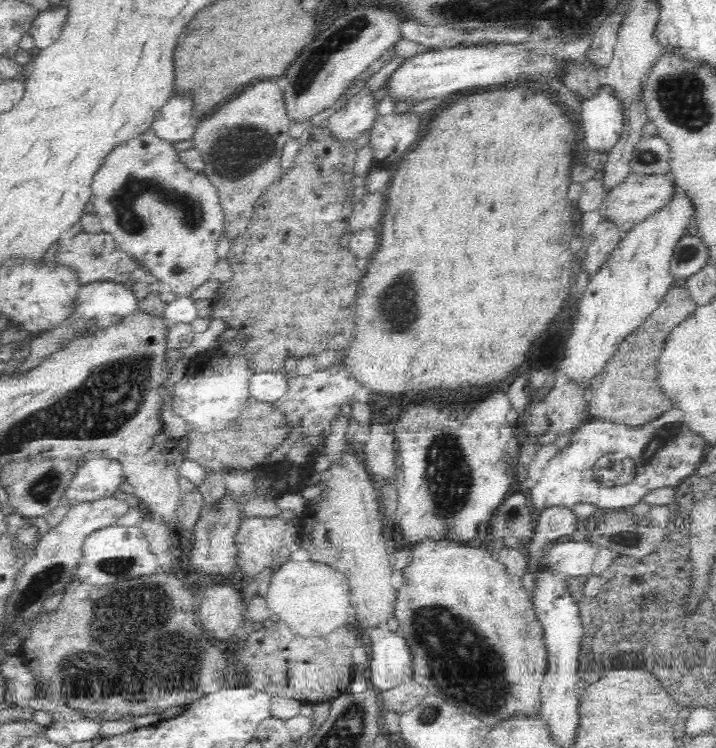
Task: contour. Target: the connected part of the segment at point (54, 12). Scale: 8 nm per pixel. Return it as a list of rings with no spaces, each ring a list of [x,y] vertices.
[[[51,3],[50,8],[40,13],[33,20],[30,33],[34,37],[35,51],[51,46],[61,36],[61,31],[66,25],[70,8]]]

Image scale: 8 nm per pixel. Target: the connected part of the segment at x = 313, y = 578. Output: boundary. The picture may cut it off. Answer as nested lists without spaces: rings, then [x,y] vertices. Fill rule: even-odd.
[[[301,546],[282,560],[271,576],[267,591],[268,602],[266,604],[274,614],[278,614],[290,626],[290,630],[294,634],[300,634],[304,638],[308,638],[308,636],[326,636],[326,634],[330,634],[332,630],[336,630],[338,626],[342,626],[348,620],[348,608],[352,606],[350,600],[348,600],[349,591],[344,575],[334,567],[312,561],[308,551]]]

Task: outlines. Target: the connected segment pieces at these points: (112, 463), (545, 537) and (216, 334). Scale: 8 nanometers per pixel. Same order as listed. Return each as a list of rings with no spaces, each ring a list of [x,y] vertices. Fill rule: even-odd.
[[[93,458],[81,463],[66,490],[70,503],[94,501],[113,496],[124,481],[121,462],[116,458]]]
[[[551,505],[537,513],[535,534],[525,542],[526,551],[529,553],[529,565],[544,562],[544,550],[550,542],[558,542],[565,536],[571,536],[577,530],[577,517],[566,506]]]
[[[209,317],[209,319],[208,329],[201,333],[196,333],[188,347],[183,350],[169,349],[167,361],[173,362],[173,360],[178,359],[182,355],[188,358],[188,360],[192,360],[196,355],[218,346],[220,334],[224,334],[230,328],[226,322],[218,320],[218,318]]]

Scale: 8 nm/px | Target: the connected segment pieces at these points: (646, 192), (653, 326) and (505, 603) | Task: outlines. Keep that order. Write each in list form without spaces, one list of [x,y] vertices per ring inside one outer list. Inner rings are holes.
[[[630,173],[614,186],[610,186],[604,198],[601,199],[597,212],[600,215],[600,222],[612,223],[622,239],[625,237],[639,222],[642,222],[653,211],[664,206],[668,202],[668,196],[672,194],[672,183],[669,174],[664,175],[642,175]]]
[[[673,285],[656,310],[624,338],[618,352],[604,366],[600,366],[602,370],[591,378],[592,398],[587,406],[588,416],[620,418],[620,422],[648,422],[670,410],[670,400],[664,398],[664,390],[660,390],[660,382],[656,382],[656,362],[670,332],[694,310],[696,304],[683,285]]]
[[[426,541],[414,545],[412,549],[412,563],[403,570],[403,585],[394,599],[393,614],[399,622],[399,630],[408,641],[413,656],[413,678],[427,689],[428,694],[444,698],[444,701],[465,713],[472,714],[490,731],[496,725],[502,725],[506,720],[520,716],[520,720],[531,721],[539,718],[541,706],[541,686],[548,672],[548,643],[543,623],[538,618],[535,602],[523,587],[523,581],[518,577],[506,573],[505,567],[495,559],[495,554],[481,549],[477,545],[453,543],[450,541]]]

